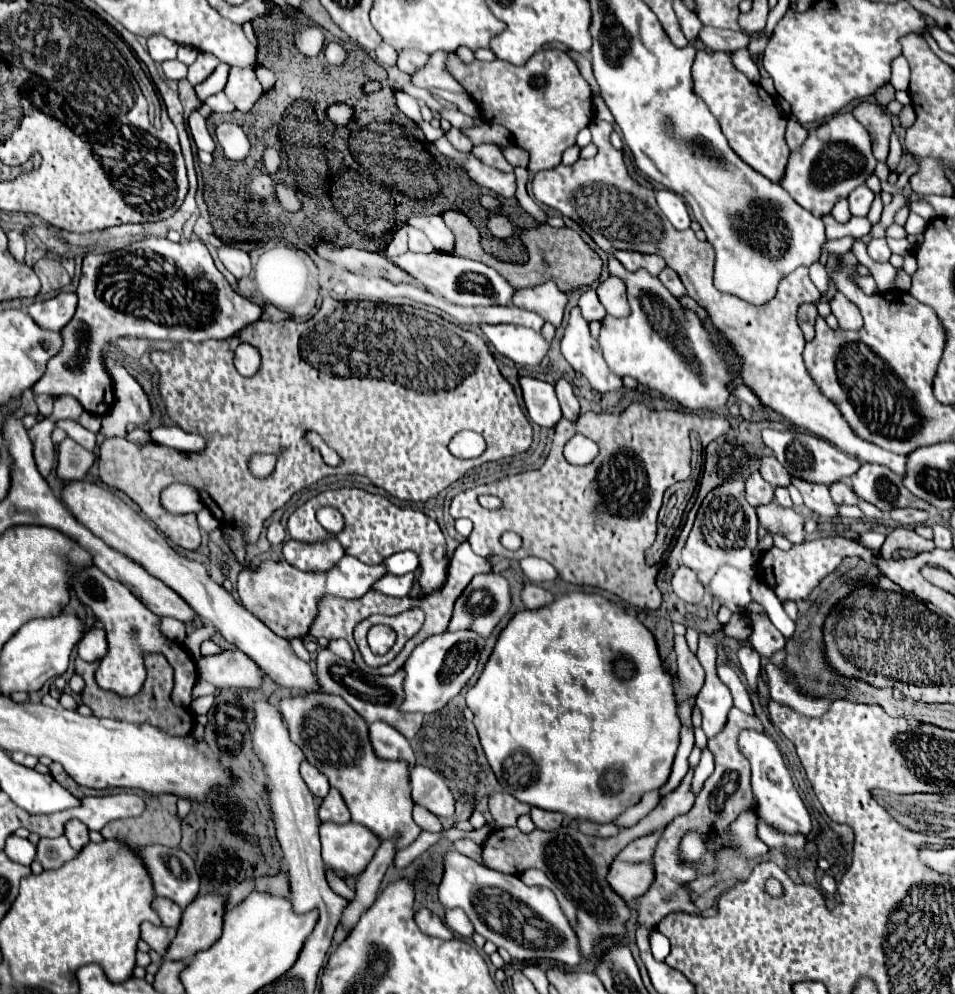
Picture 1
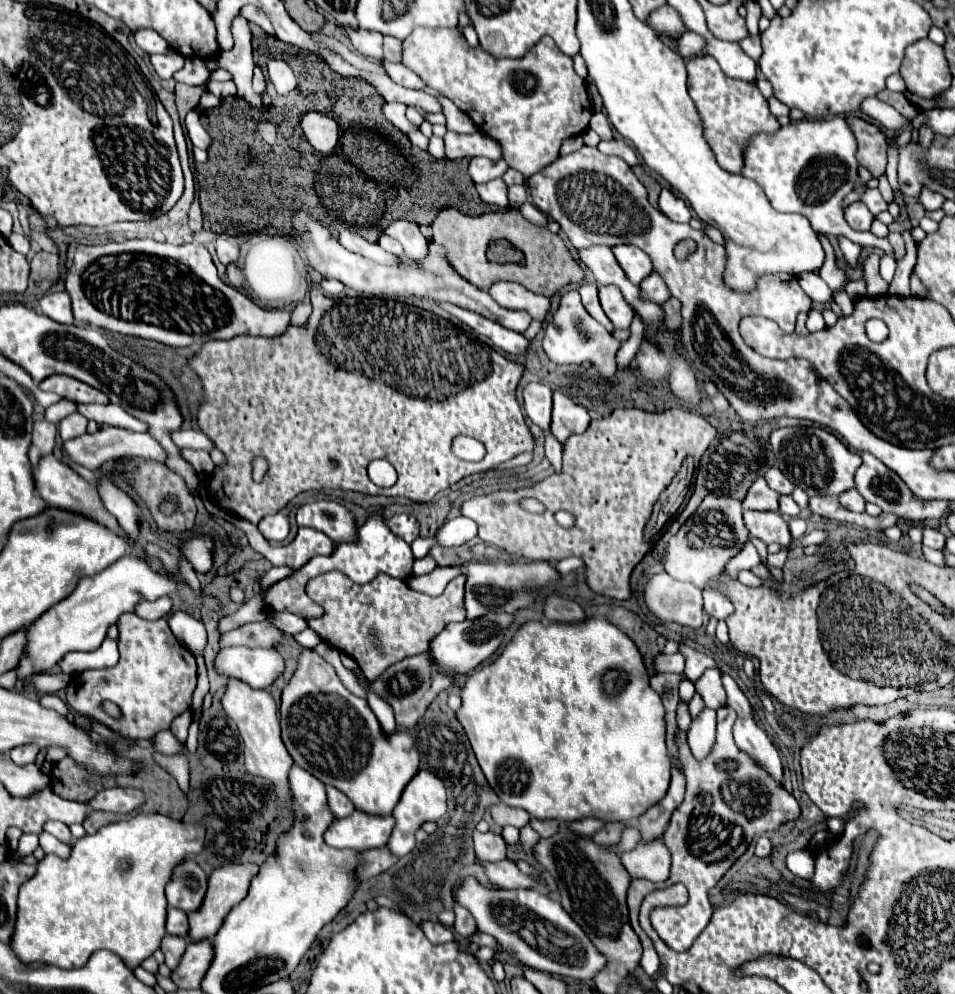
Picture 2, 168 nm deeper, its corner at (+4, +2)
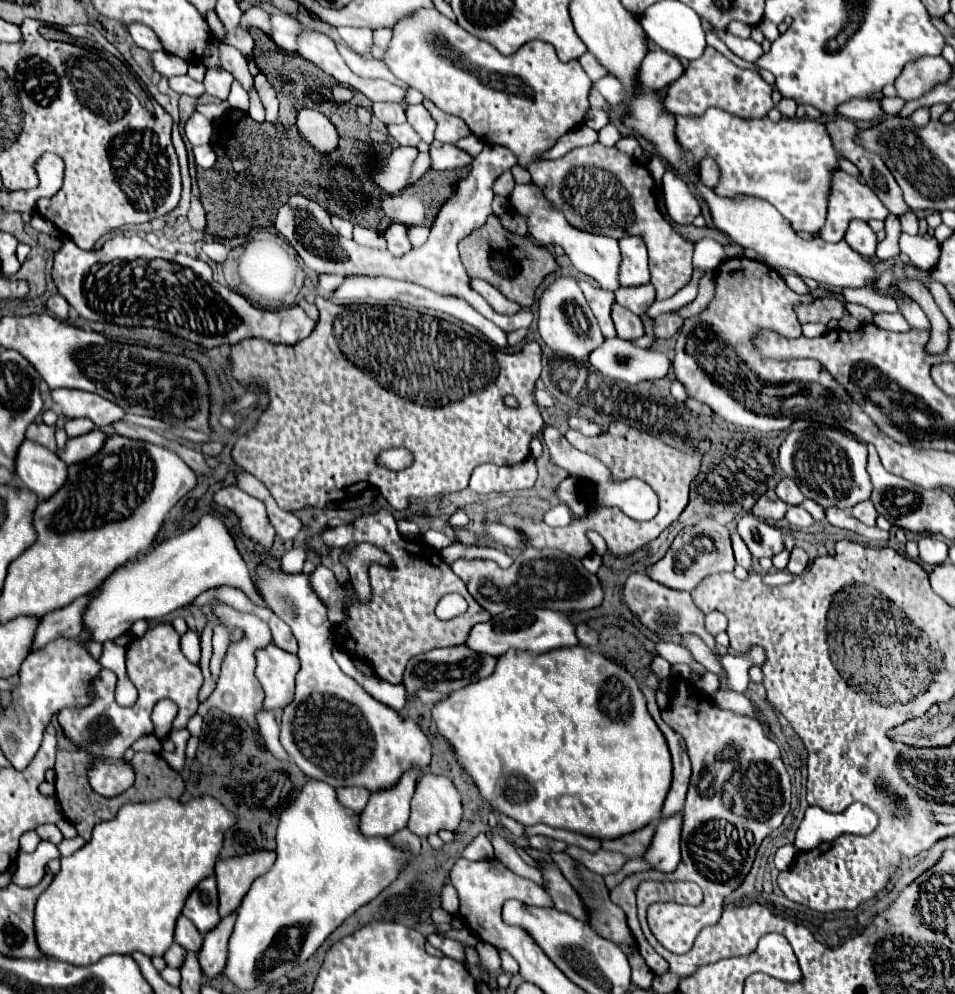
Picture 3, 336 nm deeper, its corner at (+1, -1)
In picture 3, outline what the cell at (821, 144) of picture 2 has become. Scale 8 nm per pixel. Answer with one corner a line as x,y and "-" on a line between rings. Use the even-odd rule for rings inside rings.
707,109
707,113
699,119
691,117
677,117
677,139
679,143
689,149
695,161
701,161
707,155
713,155
721,167
721,181
715,187
717,195
755,195
767,199
777,211
795,225
797,231
819,233
825,225
827,205
829,205
829,187
833,181
833,173
839,169
839,159
843,157
837,149
833,149
833,139
819,121
797,121
797,119
781,119
773,123
769,117
765,119
739,119
721,109

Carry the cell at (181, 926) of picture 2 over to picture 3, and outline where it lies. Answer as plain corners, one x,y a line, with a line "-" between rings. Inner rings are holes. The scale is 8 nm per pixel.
181,915
181,917
177,919
177,925
175,925
175,941
177,941
183,949
197,953
197,949
201,949
203,935
197,931
197,927
195,927
187,917

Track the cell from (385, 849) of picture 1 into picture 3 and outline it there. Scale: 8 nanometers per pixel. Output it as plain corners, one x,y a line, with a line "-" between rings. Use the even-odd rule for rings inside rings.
421,775
411,799
407,829
423,839
439,829
457,829
457,821
461,821
461,797
455,785
441,775

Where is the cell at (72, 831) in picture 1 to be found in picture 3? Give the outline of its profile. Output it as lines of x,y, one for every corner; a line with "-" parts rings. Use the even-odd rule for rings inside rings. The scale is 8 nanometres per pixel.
41,825
35,829
39,833
41,839
51,841
51,843
59,843
63,839
63,833
57,829
57,825

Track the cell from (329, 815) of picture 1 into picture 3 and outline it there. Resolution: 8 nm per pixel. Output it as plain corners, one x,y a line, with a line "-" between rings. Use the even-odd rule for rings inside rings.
353,787
353,789
337,789
337,801
343,807
347,807
347,809
351,809
355,813
361,813
365,809
367,801
369,801
369,791
367,789
357,789
357,787

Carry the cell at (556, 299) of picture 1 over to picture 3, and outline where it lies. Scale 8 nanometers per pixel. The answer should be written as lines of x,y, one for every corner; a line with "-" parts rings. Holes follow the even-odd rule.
471,279
471,285
473,289
477,289
485,299
487,303
497,311
497,313
503,313
503,315
515,315
519,313
523,307
511,299
507,299
499,289
495,289
493,285
489,285
487,281
481,281
481,279

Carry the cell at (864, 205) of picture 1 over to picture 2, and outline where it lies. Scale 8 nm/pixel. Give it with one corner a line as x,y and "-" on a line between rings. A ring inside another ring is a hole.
862,202
850,204
850,206
846,208
846,212
844,212
844,218
846,218
846,222
848,222
848,226
850,226
852,230
860,230
860,232
870,230
872,220
874,220
874,216
870,214
870,210
868,210

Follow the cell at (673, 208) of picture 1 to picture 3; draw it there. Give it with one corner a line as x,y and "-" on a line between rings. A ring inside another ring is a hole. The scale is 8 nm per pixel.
667,171
663,175
663,195
665,195
667,213
671,215
673,221
681,225
691,223
701,213
699,199
693,195
687,183
673,171

